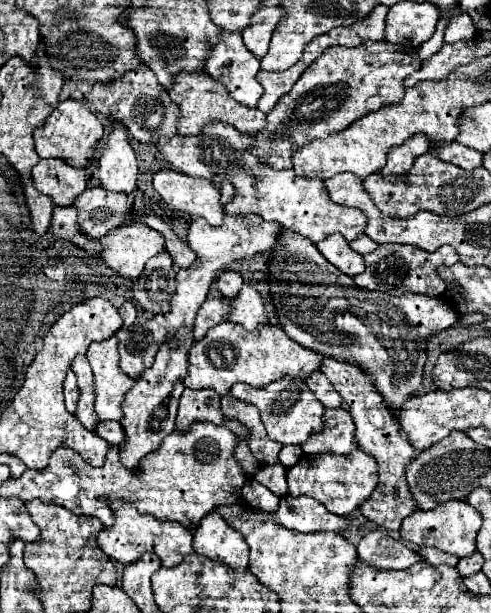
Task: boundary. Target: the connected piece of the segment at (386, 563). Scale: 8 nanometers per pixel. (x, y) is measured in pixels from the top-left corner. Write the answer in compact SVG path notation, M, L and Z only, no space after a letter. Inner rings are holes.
M384 529L370 531L366 537L362 537L358 545L358 557L380 571L406 569L414 563L424 561L418 551L410 549L398 539L392 539L390 535L386 535Z

